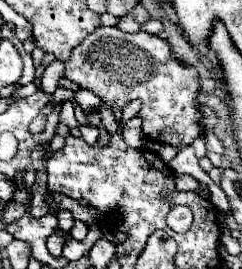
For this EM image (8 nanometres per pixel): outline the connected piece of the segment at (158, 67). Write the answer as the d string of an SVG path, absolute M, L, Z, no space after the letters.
M98 26L72 50L70 58L64 62L64 76L108 104L116 102L120 108L130 100L140 100L142 110L138 116L142 116L142 130L150 140L172 144L176 150L182 150L202 134L196 102L200 86L198 72L192 66L180 64L172 56L168 42L154 34L142 30L128 34L116 26Z

